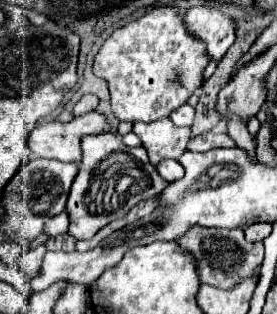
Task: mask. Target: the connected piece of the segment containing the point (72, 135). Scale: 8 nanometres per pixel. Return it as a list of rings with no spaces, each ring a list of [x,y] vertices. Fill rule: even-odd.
[[[97,111],[79,115],[67,123],[47,121],[37,123],[29,135],[29,149],[35,157],[57,161],[81,159],[81,137],[105,131],[105,117]]]

